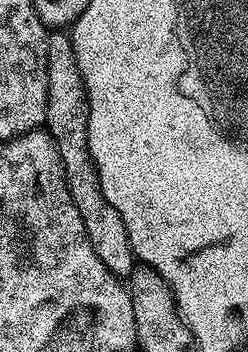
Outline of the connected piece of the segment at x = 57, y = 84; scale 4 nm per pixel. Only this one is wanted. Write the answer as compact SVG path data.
M51 30L47 33L47 122L45 131L57 146L57 154L61 160L65 182L69 186L69 194L73 198L73 206L77 206L81 214L81 222L85 226L85 234L101 262L114 276L130 277L137 267L137 261L129 234L125 230L125 222L121 222L121 214L109 206L105 194L101 190L99 175L89 150L89 130L87 129L87 91L83 85L83 75L77 66L77 54L73 54L73 42L70 35L63 30Z

